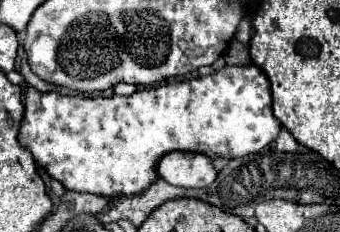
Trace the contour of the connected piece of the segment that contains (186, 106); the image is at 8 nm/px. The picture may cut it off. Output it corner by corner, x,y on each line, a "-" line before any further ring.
244,65
244,67
224,67
212,75
206,77
198,77
198,79
188,79
188,81
178,81
178,83
166,83
166,85
158,85
158,87
150,87
150,89
138,89
136,93
132,93
130,97
78,97
78,95
60,95
56,91
52,93
40,93
34,87
28,89
26,93
26,113
24,113
24,121
20,127
20,143
32,153
34,161
38,165
42,165
48,175
56,181
60,181
66,189
70,191
80,191
80,193
94,193
94,195
108,195
108,197
118,197
118,195
134,195
134,193
142,193
148,185
152,185
158,175
156,175
156,165
162,159
162,155
170,153
170,151
196,151
202,153
210,159
216,157
226,157
226,159
236,159
236,157
246,157
252,153
258,153
260,149
264,149
270,141
274,141
280,133
282,123
274,117
272,113
272,93
270,93
270,81
266,77
266,73
258,67
258,65

